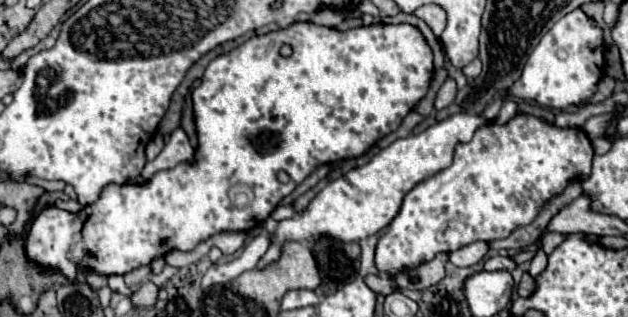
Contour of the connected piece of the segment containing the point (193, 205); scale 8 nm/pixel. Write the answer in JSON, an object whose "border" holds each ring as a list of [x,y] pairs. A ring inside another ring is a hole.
{"border":[[[294,22],[284,30],[254,36],[228,54],[214,58],[206,66],[200,86],[192,92],[198,132],[194,160],[158,172],[142,184],[108,184],[98,200],[80,212],[68,212],[56,206],[44,208],[30,222],[24,254],[38,268],[56,270],[72,282],[82,268],[104,276],[124,276],[172,250],[194,250],[212,234],[248,232],[264,222],[280,200],[318,166],[358,158],[380,138],[394,132],[416,102],[426,96],[432,74],[432,50],[422,32],[412,24],[372,24],[338,32],[312,22]],[[284,44],[292,48],[292,56],[288,58],[280,54]],[[280,170],[290,174],[288,184],[278,182],[276,174]],[[232,184],[250,186],[254,190],[254,202],[246,208],[226,204],[226,190]]]}

